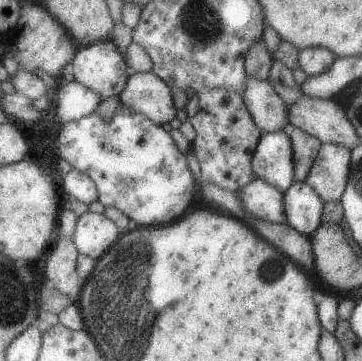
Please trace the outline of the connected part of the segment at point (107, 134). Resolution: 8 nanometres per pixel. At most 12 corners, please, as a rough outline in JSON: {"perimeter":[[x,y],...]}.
{"perimeter":[[125,105],[63,124],[99,202],[163,226],[199,181],[171,133]]}

